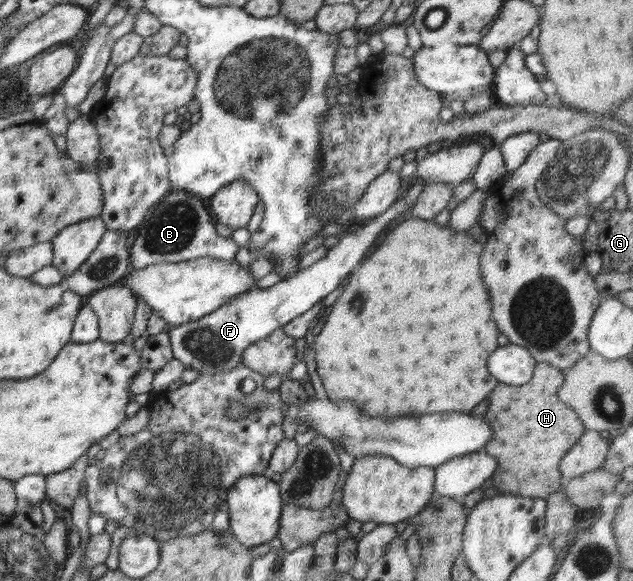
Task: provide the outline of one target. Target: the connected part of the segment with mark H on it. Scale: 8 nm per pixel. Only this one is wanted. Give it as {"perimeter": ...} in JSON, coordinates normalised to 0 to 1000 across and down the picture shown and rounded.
{"perimeter":[[[848,625],[833,661],[823,664],[788,661],[773,678],[773,702],[766,723],[779,737],[779,750],[766,764],[765,773],[773,778],[773,785],[782,785],[788,795],[776,826],[779,826],[779,838],[785,838],[793,850],[863,859],[889,836],[891,826],[883,806],[885,792],[915,757],[915,752],[921,750],[926,737],[913,713],[882,687],[880,676],[891,656],[888,639],[867,625]]]}

